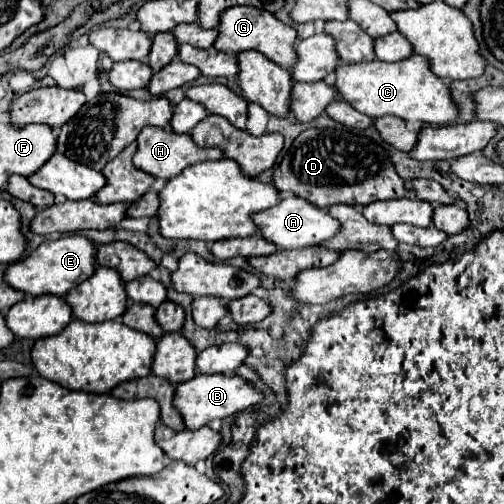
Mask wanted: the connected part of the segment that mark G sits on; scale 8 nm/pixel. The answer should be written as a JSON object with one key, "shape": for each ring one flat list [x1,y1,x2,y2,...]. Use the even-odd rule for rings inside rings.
{"shape":[[230,7,228,13,224,13,220,17,220,35,214,43,214,47,218,51,224,51,224,53,242,53,242,51,250,51,250,49,256,49,260,53,264,53,268,59,272,59,274,63,278,63,280,67,288,69,294,67,294,63,298,61,298,53,294,49,294,43,296,43,296,29,282,23,280,19,276,19,272,13,264,11,264,9,256,9,256,7]]}

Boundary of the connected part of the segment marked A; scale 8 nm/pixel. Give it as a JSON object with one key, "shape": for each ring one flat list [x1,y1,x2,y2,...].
{"shape":[[286,195,276,207,270,207,268,211,260,211,260,215,252,215,252,217,260,227,260,235,272,241,274,245,278,245,278,249,302,249,324,243,334,235,338,235,342,227,340,221,334,219,326,209,320,209,298,195]]}

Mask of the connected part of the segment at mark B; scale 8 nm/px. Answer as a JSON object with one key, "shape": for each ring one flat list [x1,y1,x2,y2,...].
{"shape":[[212,373,212,375,196,375,190,381,176,385,176,407,182,413,188,429,200,429,208,425,212,419,224,419,234,413,240,413,264,399,264,393,254,387,250,381,242,379,240,375,226,375,226,373]]}

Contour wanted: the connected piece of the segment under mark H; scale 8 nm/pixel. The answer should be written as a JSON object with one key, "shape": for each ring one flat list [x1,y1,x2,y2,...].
{"shape":[[144,127,138,135,138,151,134,155,134,163,142,171,168,181,174,175,182,173,182,169,186,169,188,165,194,165,206,159,220,159,222,155,224,153,218,147,198,147,188,133,174,133,170,129,160,129,160,127]]}

